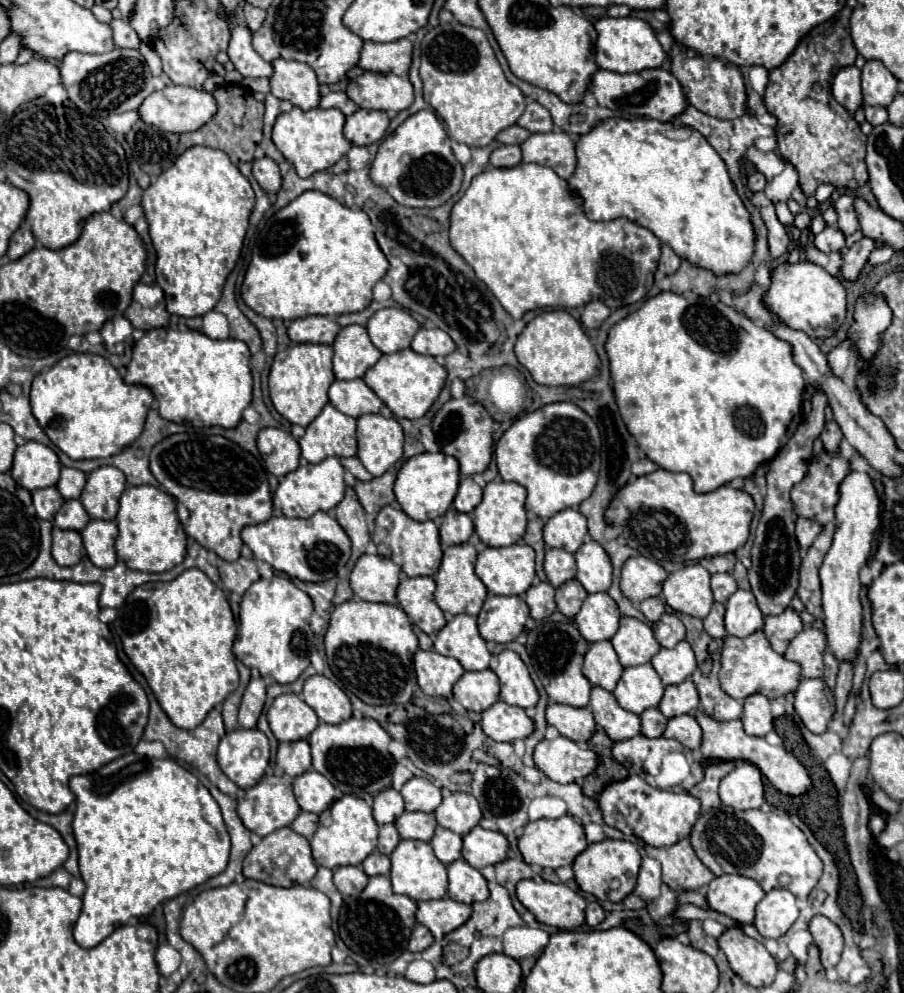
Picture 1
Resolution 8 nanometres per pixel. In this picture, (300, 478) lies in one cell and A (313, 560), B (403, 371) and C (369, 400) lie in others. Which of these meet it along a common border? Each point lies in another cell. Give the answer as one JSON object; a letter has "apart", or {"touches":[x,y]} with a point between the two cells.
{"A":{"touches":[306,517]},"B":"apart","C":"apart"}

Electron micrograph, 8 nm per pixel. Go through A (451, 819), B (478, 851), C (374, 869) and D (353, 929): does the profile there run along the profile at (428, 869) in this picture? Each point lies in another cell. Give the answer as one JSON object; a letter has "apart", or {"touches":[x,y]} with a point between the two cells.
{"A":"apart","B":"apart","C":{"touches":[390,865]},"D":{"touches":[400,893]}}

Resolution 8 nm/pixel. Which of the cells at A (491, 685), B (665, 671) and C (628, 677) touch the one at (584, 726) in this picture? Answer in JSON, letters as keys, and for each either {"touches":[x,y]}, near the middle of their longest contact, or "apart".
{"A":"apart","B":"apart","C":"apart"}

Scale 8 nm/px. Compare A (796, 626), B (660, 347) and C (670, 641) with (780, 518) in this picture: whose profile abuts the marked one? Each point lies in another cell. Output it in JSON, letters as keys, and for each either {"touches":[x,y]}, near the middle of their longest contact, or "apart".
{"A":{"touches":[778,613]},"B":{"touches":[782,446]},"C":"apart"}

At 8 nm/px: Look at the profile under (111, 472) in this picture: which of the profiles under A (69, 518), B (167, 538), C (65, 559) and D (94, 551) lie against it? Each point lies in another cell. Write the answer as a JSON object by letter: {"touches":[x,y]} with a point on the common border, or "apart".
{"A":{"touches":[84,508]},"B":{"touches":[117,503]},"C":"apart","D":{"touches":[103,519]}}

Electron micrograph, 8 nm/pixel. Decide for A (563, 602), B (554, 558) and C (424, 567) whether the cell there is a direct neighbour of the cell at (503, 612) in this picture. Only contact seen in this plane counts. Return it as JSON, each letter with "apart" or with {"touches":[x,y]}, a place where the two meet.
{"A":"apart","B":"apart","C":"apart"}

